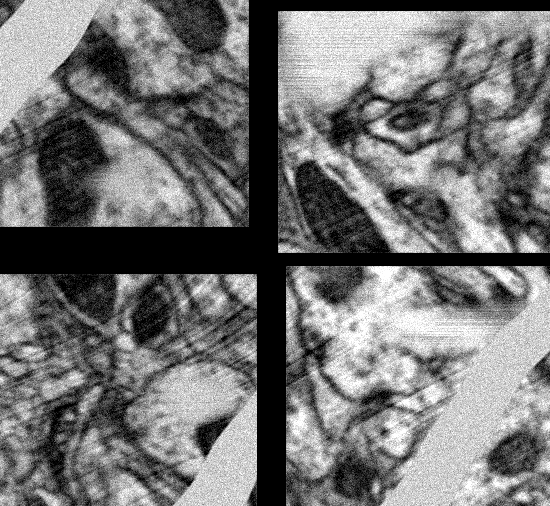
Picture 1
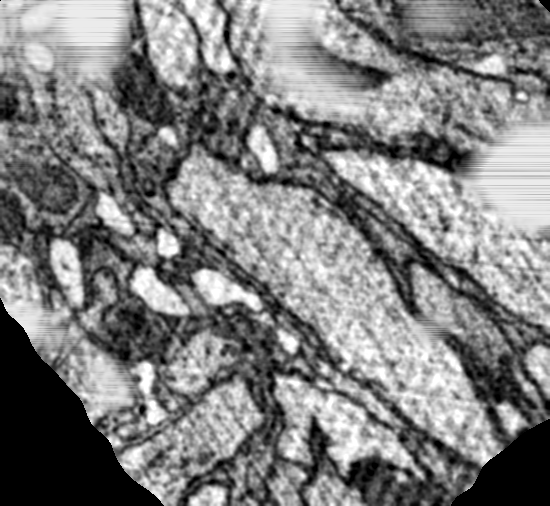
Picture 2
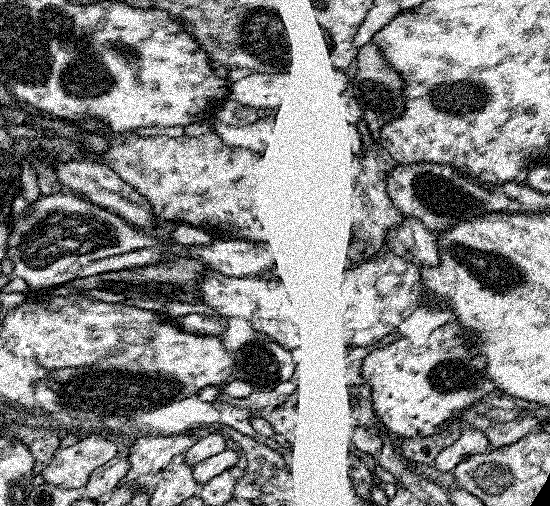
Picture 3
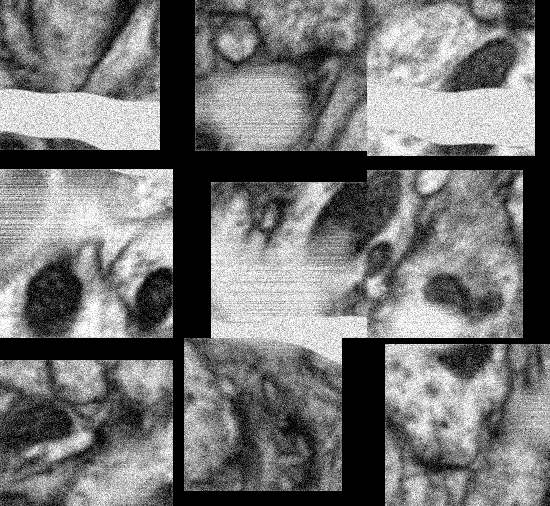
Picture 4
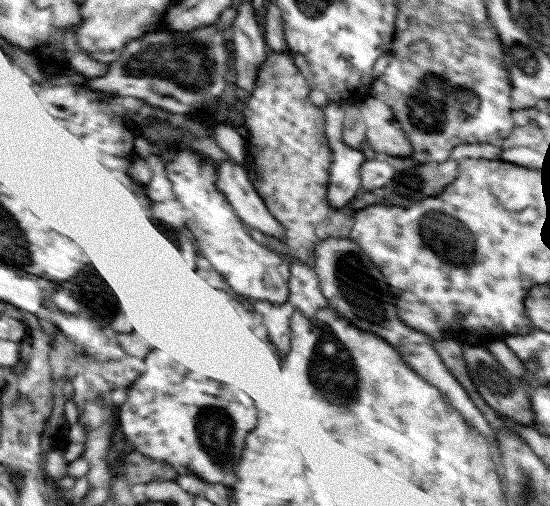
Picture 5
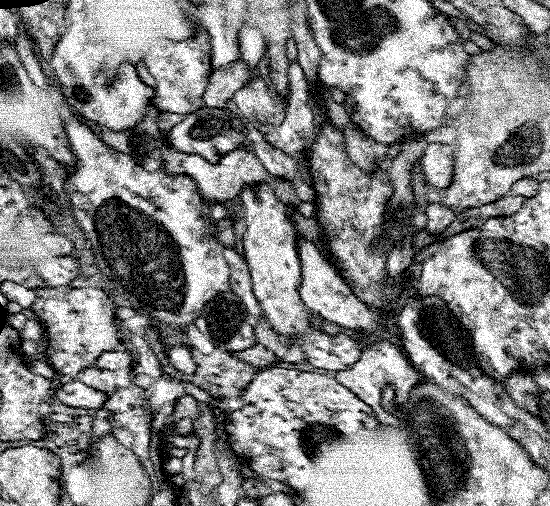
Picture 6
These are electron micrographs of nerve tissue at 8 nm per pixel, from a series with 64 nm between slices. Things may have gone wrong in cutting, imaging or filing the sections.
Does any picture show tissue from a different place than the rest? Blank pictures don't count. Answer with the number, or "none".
2

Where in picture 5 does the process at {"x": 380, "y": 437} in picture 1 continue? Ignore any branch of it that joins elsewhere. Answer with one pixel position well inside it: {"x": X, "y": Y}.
{"x": 383, "y": 135}

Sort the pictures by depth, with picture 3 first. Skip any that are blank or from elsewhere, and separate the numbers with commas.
3, 5, 4, 6, 1

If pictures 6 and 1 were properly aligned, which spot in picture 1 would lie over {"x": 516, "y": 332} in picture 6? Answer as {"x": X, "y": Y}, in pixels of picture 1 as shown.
{"x": 180, "y": 68}

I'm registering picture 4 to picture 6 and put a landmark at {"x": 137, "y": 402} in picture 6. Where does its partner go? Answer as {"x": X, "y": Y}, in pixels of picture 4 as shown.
{"x": 314, "y": 391}

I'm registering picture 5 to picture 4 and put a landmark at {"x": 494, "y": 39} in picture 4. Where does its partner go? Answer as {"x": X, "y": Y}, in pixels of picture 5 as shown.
{"x": 433, "y": 209}

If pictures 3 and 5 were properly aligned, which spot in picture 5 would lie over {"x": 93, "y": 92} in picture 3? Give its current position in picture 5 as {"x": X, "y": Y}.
{"x": 306, "y": 10}

